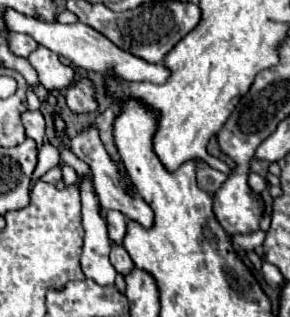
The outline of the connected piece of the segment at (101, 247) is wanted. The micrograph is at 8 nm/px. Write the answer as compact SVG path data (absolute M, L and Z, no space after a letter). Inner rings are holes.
M65 145L61 149L61 161L71 165L77 175L81 177L81 203L83 203L83 229L85 229L85 243L83 243L83 255L81 255L81 269L85 273L85 277L93 279L95 283L99 285L113 285L115 283L115 269L109 261L109 251L111 251L111 245L109 245L109 237L107 237L107 223L103 221L103 217L99 215L99 197L97 193L93 191L93 183L91 183L91 171L89 171L89 165L83 163L81 159L77 159L71 149ZM85 177L85 179L83 179Z

